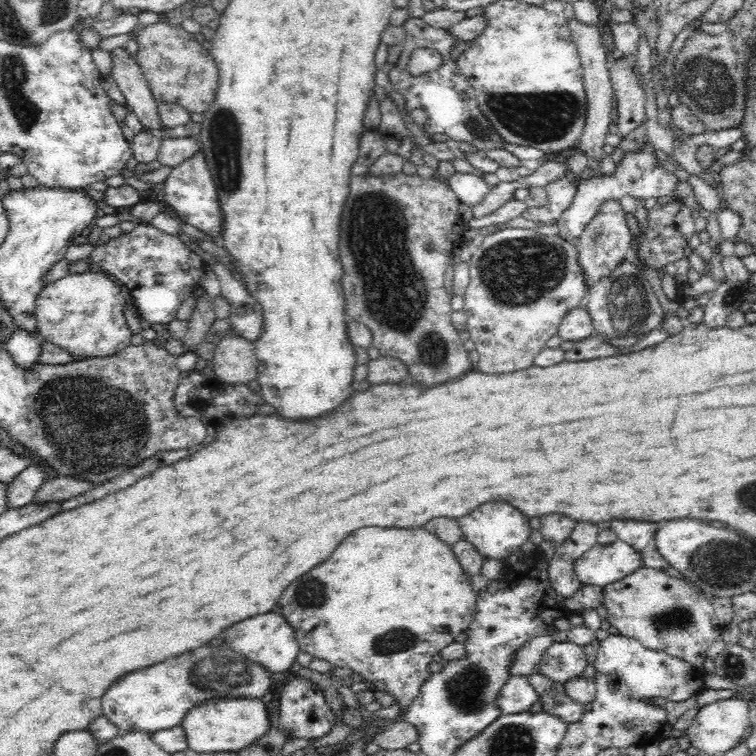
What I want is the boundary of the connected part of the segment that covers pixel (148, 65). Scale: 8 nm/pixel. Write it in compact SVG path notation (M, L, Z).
M165 22L150 24L136 30L136 56L157 104L173 102L189 113L204 113L214 102L220 73L212 53L204 49L193 35L182 27L176 28Z

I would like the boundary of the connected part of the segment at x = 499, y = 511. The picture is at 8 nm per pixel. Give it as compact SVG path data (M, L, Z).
M486 502L472 510L472 514L462 516L460 526L463 537L482 555L482 558L505 559L508 555L520 551L521 546L529 540L532 529L528 518L508 502Z

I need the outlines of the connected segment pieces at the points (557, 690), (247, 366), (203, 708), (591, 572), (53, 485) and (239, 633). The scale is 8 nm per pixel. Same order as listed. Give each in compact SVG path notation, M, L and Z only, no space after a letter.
M540 673L528 676L528 681L538 693L544 711L569 724L577 723L580 720L585 711L585 705L571 700L561 682L556 682Z
M230 330L217 342L212 362L215 378L236 386L248 384L258 378L259 360L251 340L236 335Z
M227 698L200 704L184 716L180 726L186 733L190 750L201 754L218 752L238 752L262 738L270 728L270 718L264 702L260 698Z
M618 539L612 544L595 544L574 562L580 584L605 587L643 566L642 553Z
M56 476L44 481L36 491L34 503L50 503L70 500L73 496L82 494L94 486L87 480L80 480L73 476Z
M268 612L260 616L246 618L224 632L224 642L232 648L235 657L245 661L254 661L256 665L268 669L270 674L286 672L296 661L299 645L295 640L294 629L281 614Z

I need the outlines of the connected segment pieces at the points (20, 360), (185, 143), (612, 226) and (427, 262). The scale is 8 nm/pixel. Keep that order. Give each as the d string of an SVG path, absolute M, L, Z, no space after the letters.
M16 327L4 348L14 361L14 364L26 371L32 369L32 366L38 363L42 343L43 340L36 330L32 334L28 334L27 330L24 332L19 327Z
M177 137L161 139L160 150L156 160L161 166L168 166L172 169L178 167L181 162L194 156L194 152L201 150L200 141L196 137Z
M608 199L604 201L592 220L584 227L580 238L575 242L578 249L578 264L583 270L585 283L588 288L592 288L600 278L606 278L624 262L624 258L631 257L630 242L632 234L626 223L626 213L620 205L618 199Z
M441 161L438 170L433 178L422 178L418 174L404 174L403 172L389 175L389 176L372 176L369 173L359 176L352 176L349 182L349 195L345 202L345 208L341 214L341 225L339 234L339 255L340 262L343 266L343 277L341 285L343 286L345 296L345 314L349 320L355 320L365 324L372 331L371 346L377 348L381 356L389 356L390 358L397 358L401 360L406 367L408 367L408 382L416 382L420 386L436 386L436 384L444 384L450 382L458 376L463 376L472 370L473 364L468 351L464 349L464 341L460 339L458 330L454 328L451 321L451 314L453 313L450 307L450 299L452 296L446 290L444 284L444 271L448 268L449 256L452 254L454 248L459 247L463 241L463 221L458 213L458 205L461 203L457 194L451 189L451 186L444 183L444 179L453 176L456 171L450 161Z

